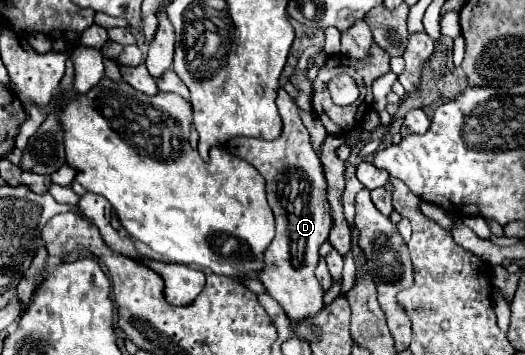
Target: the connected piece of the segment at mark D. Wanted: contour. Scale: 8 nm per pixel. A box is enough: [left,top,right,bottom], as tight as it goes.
[224,88,332,322]

